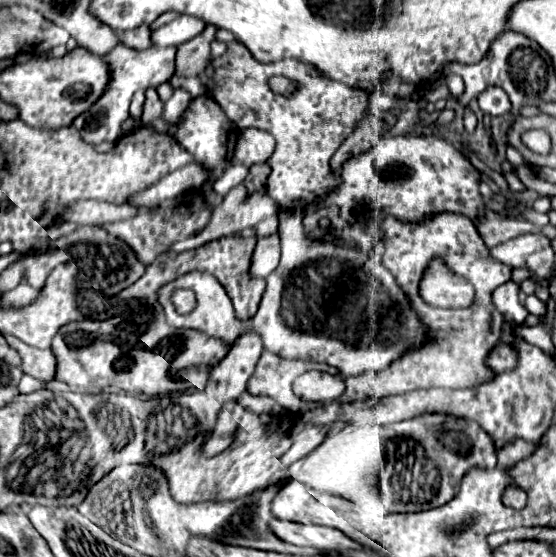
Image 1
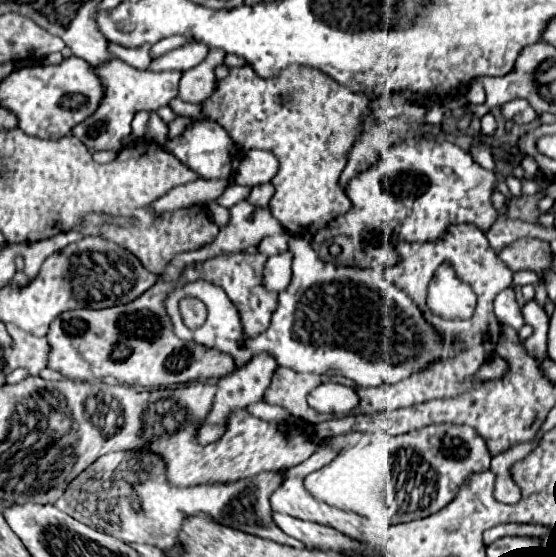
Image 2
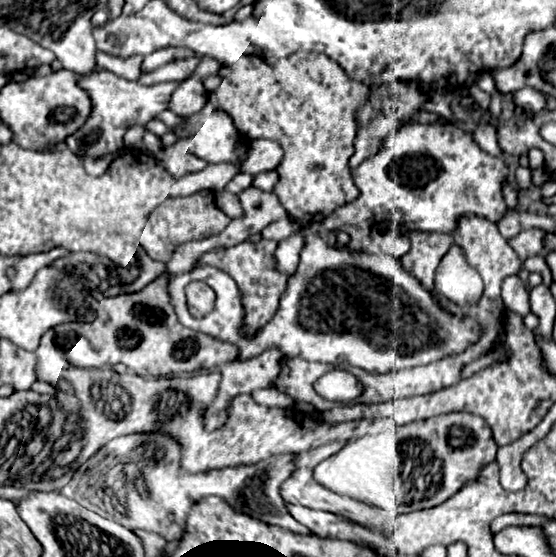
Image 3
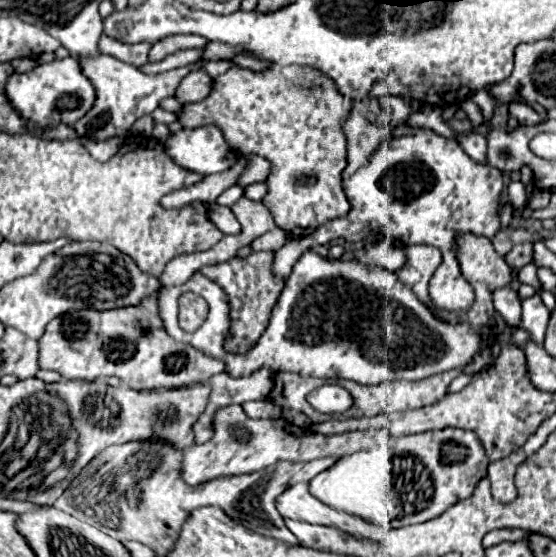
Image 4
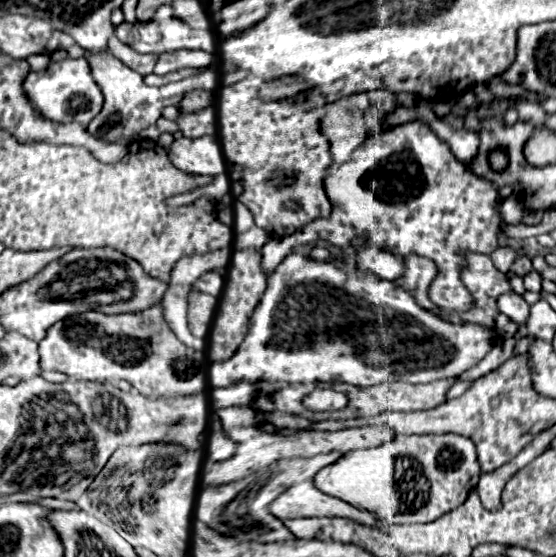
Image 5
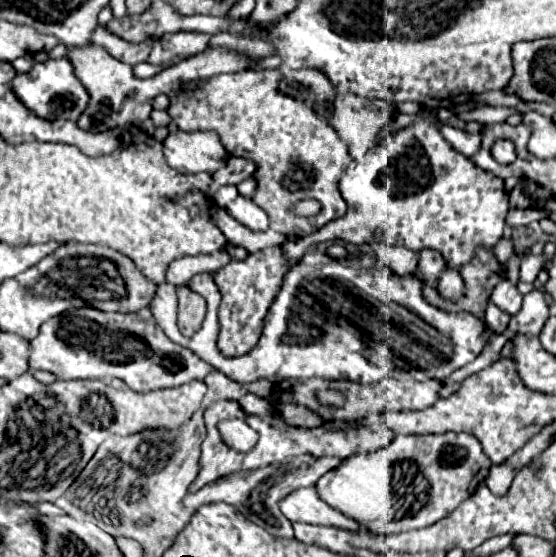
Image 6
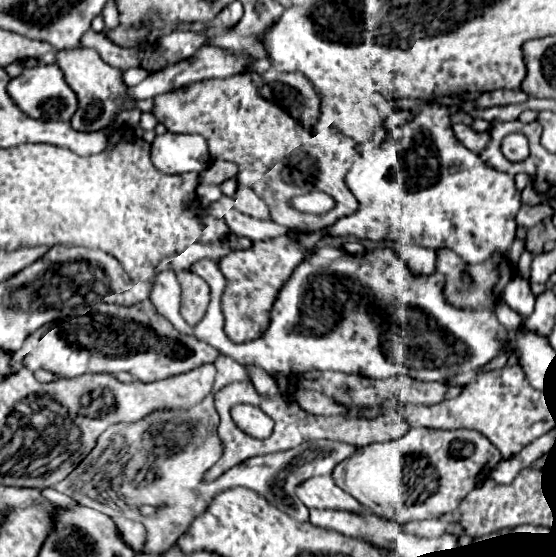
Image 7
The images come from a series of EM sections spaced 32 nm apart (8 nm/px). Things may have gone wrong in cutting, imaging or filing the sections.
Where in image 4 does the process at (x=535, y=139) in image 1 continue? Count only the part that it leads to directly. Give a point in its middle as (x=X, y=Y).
(x=555, y=147)

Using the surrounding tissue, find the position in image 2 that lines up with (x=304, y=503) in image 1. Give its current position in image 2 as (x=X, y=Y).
(x=298, y=497)

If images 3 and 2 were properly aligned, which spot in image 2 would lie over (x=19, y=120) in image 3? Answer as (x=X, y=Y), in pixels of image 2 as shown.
(x=26, y=107)

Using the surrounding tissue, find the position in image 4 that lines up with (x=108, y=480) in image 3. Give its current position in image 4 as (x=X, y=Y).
(x=101, y=493)

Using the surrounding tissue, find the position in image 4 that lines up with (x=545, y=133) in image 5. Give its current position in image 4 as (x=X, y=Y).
(x=547, y=133)

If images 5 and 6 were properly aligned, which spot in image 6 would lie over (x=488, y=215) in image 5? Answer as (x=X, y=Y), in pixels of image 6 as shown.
(x=496, y=201)

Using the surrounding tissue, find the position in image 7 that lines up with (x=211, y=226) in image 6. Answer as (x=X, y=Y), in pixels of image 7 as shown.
(x=196, y=225)

